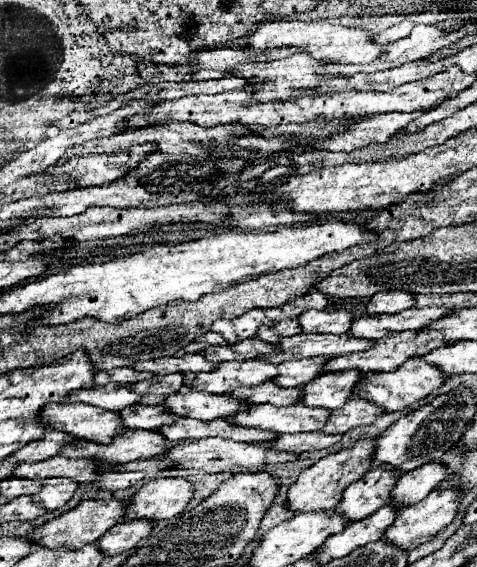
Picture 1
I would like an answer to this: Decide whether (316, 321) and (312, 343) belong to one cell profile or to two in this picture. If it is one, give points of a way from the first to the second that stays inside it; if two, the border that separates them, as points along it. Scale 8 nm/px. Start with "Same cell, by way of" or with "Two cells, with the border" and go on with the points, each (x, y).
Two cells, with the border (301, 333), (335, 335), (348, 333)

